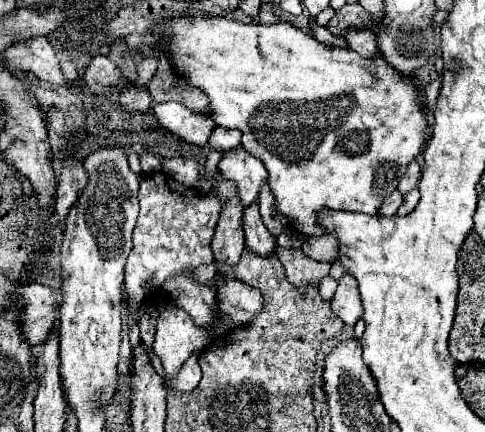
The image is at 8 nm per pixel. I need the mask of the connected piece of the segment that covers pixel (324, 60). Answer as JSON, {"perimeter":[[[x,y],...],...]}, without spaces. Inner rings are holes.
{"perimeter":[[[176,18],[174,22],[166,20],[160,22],[154,32],[162,34],[162,46],[166,50],[170,50],[172,54],[172,64],[174,68],[180,72],[182,78],[186,78],[192,86],[202,88],[208,98],[210,98],[210,106],[212,106],[212,120],[222,126],[222,128],[238,128],[242,132],[242,146],[246,152],[250,152],[254,158],[260,158],[270,174],[268,184],[270,190],[276,198],[276,208],[288,218],[290,226],[296,228],[300,234],[304,236],[320,236],[324,230],[316,226],[316,212],[322,208],[332,208],[332,210],[346,210],[346,212],[364,212],[374,216],[384,200],[384,194],[390,194],[394,188],[390,186],[380,186],[376,184],[378,178],[402,178],[406,174],[406,168],[410,162],[418,160],[422,154],[422,146],[426,146],[428,142],[428,114],[426,114],[426,106],[424,106],[424,96],[420,96],[420,84],[416,82],[416,78],[404,78],[402,72],[394,70],[394,66],[390,66],[386,62],[386,58],[382,56],[382,52],[378,52],[374,58],[364,58],[360,54],[356,54],[350,48],[336,48],[336,46],[328,46],[324,42],[318,42],[312,34],[306,34],[286,22],[282,24],[242,24],[236,22],[232,18]],[[314,140],[320,140],[320,144],[314,150]]]}

